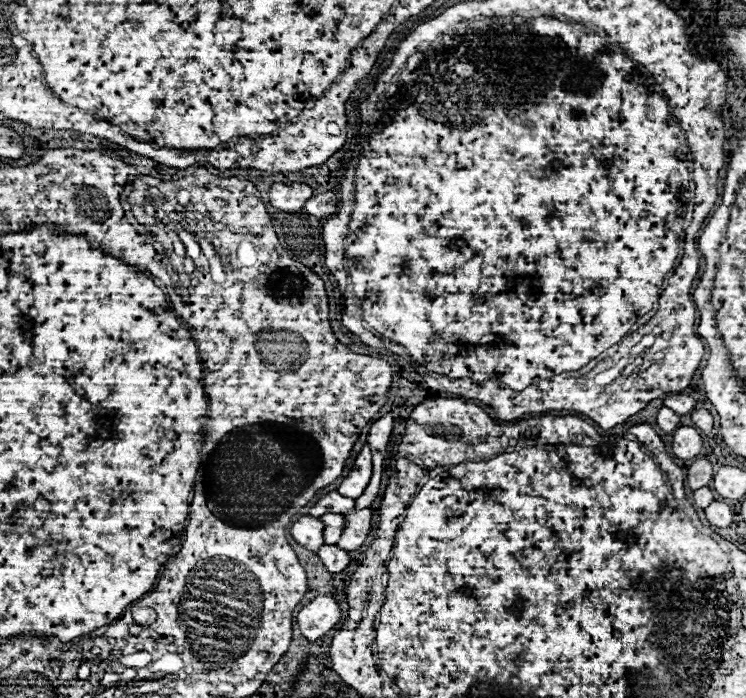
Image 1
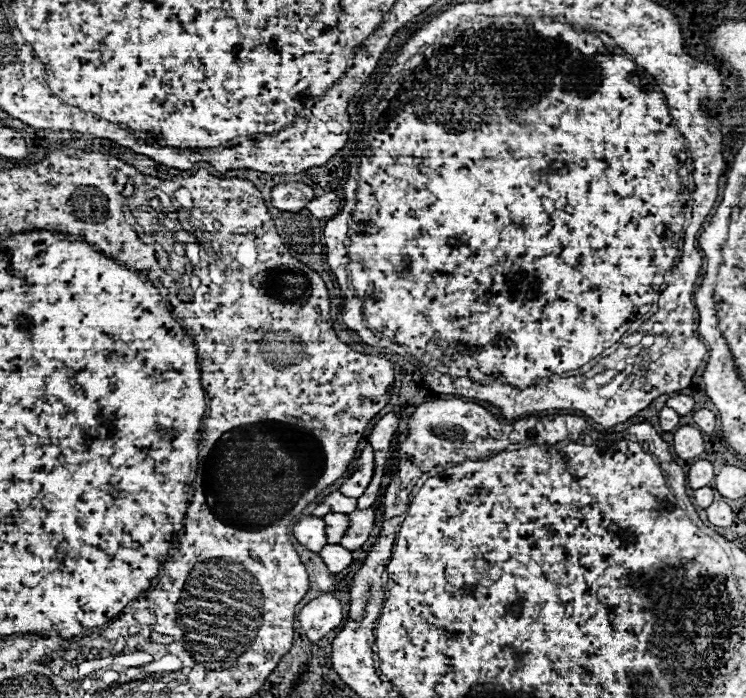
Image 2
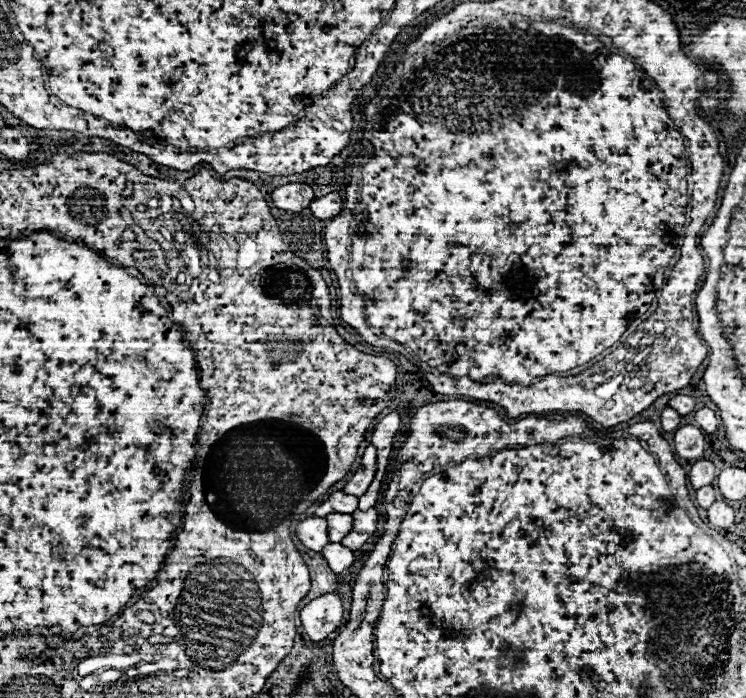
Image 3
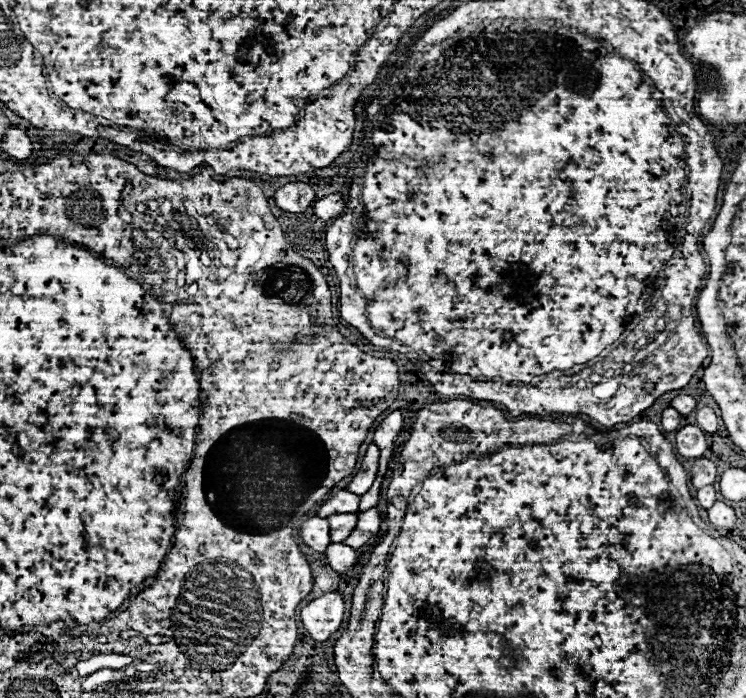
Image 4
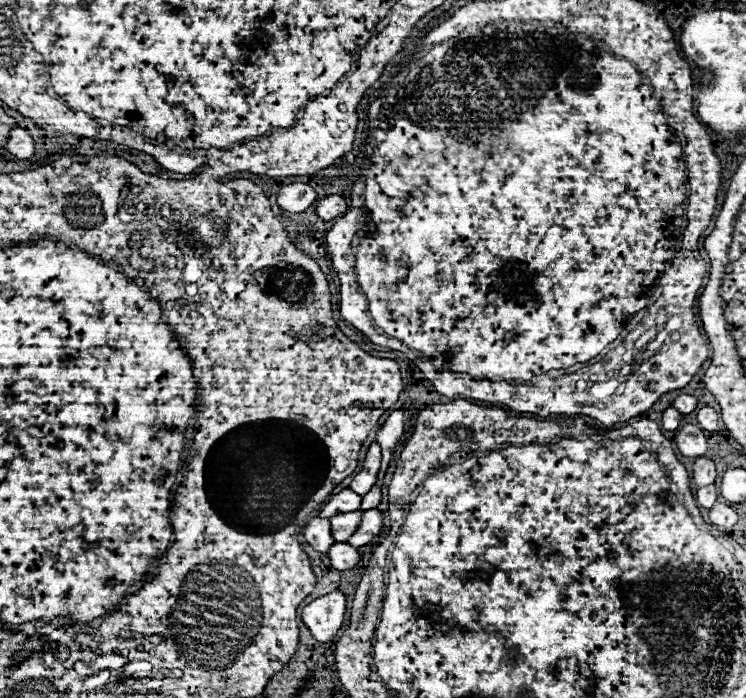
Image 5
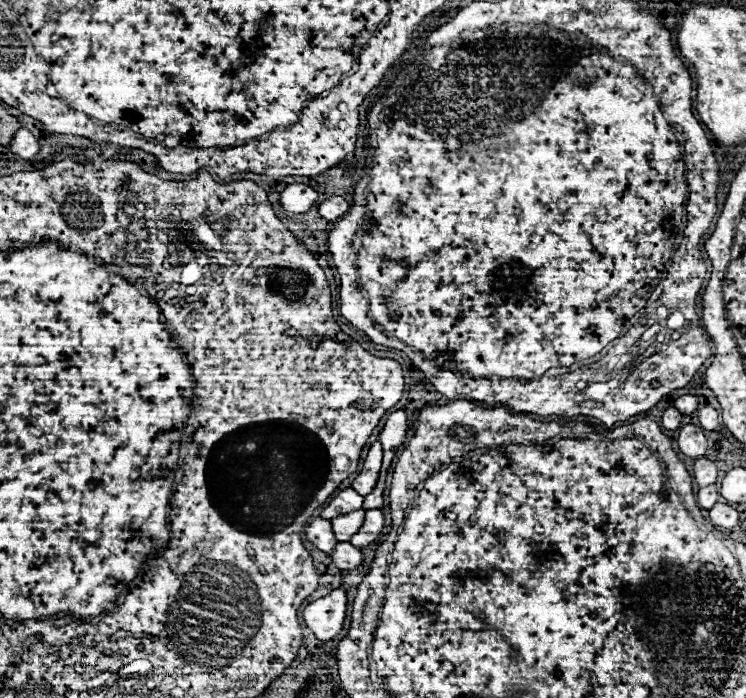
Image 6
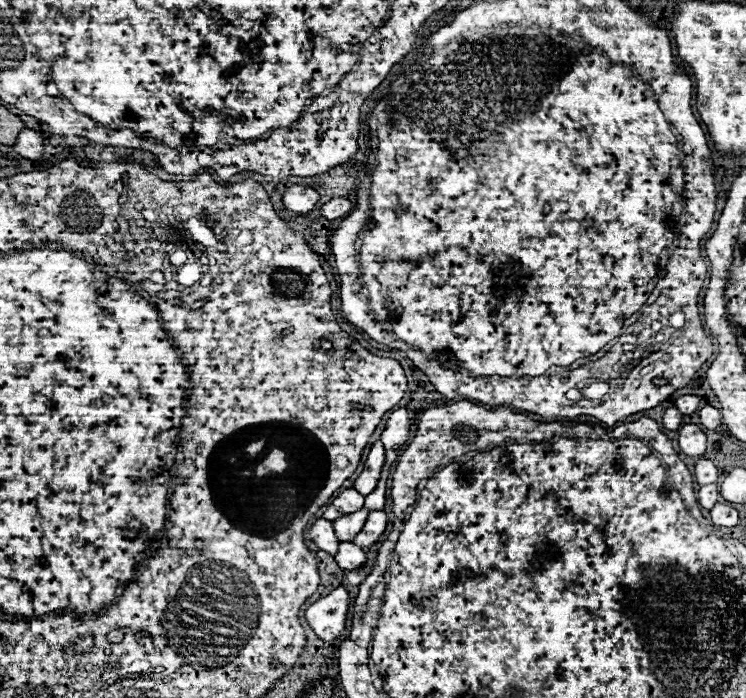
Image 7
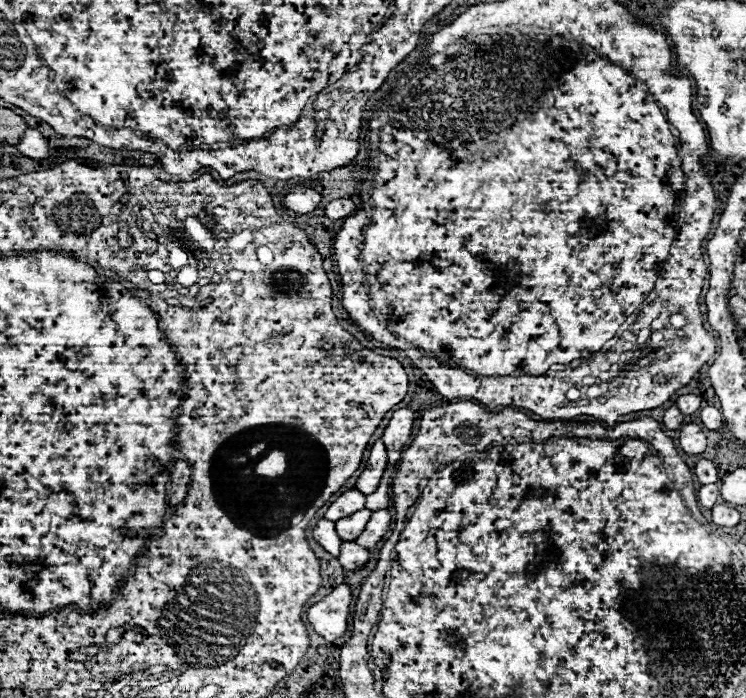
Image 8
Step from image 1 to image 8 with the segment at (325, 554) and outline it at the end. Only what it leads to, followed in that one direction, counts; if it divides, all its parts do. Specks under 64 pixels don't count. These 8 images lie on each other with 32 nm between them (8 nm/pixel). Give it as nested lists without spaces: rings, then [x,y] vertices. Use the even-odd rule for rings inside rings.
[[[344,542],[338,560],[346,570],[360,570],[370,560],[370,550],[362,548],[354,542]]]

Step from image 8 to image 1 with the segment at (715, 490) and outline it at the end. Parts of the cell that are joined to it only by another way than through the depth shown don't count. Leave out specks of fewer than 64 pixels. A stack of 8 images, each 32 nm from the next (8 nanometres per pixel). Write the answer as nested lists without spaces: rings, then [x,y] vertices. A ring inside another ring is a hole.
[[[706,486],[706,488],[698,488],[694,492],[694,502],[698,508],[706,508],[710,502],[714,502],[714,492]]]

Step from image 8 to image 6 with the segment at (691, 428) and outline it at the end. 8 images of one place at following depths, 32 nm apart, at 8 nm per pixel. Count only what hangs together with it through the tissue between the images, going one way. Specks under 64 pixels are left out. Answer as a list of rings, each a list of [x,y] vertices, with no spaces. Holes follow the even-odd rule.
[[[694,424],[682,426],[680,434],[678,434],[678,446],[680,446],[680,452],[690,456],[690,458],[704,456],[706,454],[704,430],[700,426],[694,426]]]

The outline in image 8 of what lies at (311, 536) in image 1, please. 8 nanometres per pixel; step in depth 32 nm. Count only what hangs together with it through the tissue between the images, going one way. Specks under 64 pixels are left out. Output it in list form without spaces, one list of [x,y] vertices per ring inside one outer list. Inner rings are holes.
[[[322,518],[322,520],[314,526],[312,538],[314,538],[326,552],[330,552],[332,556],[338,556],[340,546],[342,546],[342,542],[344,542],[344,540],[338,536],[338,532],[336,532],[334,522],[330,522],[330,520],[326,520],[326,518]]]

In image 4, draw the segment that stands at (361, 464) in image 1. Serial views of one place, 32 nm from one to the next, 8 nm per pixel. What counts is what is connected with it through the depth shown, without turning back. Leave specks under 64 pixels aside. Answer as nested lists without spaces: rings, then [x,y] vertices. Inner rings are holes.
[[[370,444],[368,450],[366,450],[366,456],[362,460],[362,466],[360,470],[356,472],[356,476],[352,478],[352,482],[346,486],[346,490],[362,496],[370,490],[370,486],[374,484],[376,480],[376,472],[378,472],[378,460],[380,460],[380,452],[378,452],[378,446],[376,444]]]

